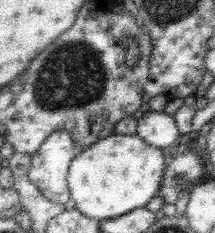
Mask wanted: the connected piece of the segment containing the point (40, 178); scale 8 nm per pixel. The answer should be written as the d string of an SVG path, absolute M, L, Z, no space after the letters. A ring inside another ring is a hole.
M59 131L47 139L41 150L34 155L34 163L29 174L45 196L55 202L71 202L71 166L81 153L71 131Z

